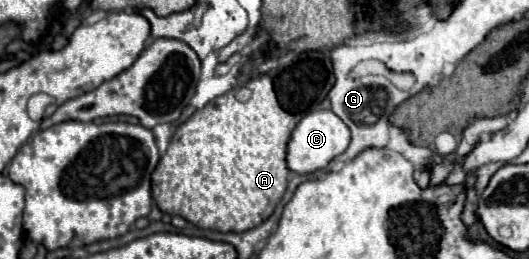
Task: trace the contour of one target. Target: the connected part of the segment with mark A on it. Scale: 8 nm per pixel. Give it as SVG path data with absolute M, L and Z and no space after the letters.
M306 52L304 56L290 60L290 64L248 80L246 86L250 89L241 87L240 96L237 88L214 98L178 126L166 154L152 172L152 194L162 212L182 216L198 228L220 232L246 232L260 226L274 212L288 184L290 170L286 166L286 144L292 130L304 114L318 110L334 86L330 52Z

